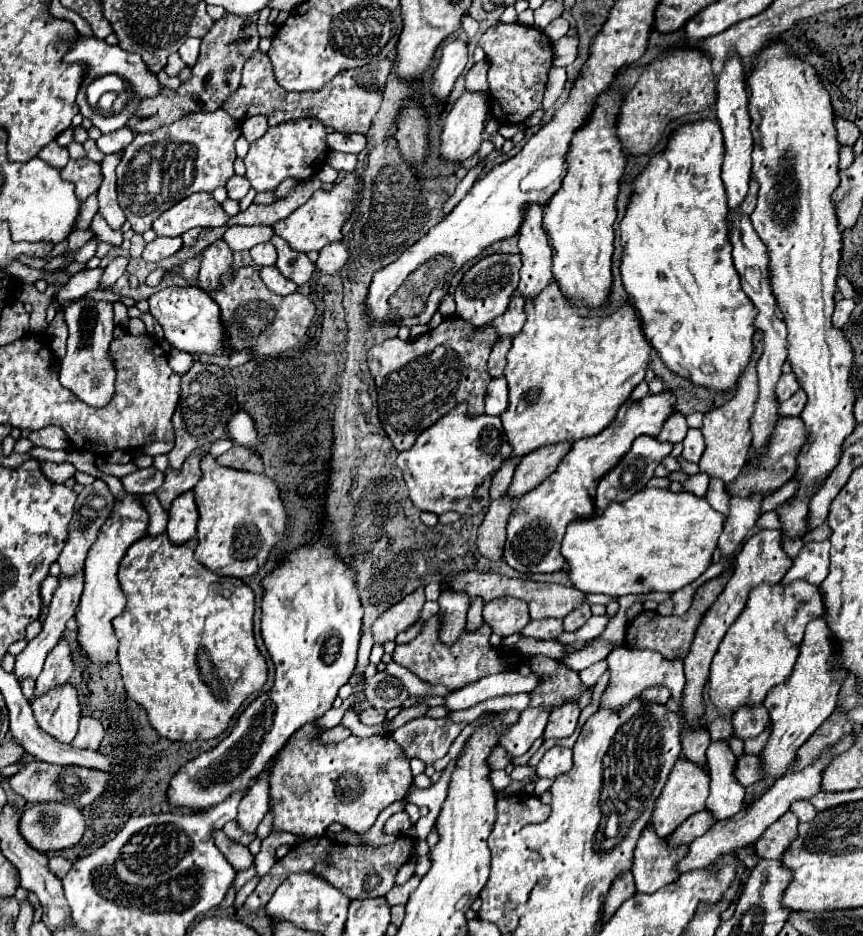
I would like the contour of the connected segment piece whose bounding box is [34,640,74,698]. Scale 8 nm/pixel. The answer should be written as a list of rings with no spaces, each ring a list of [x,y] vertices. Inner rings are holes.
[[[60,640],[50,654],[46,656],[46,664],[42,674],[36,678],[36,692],[34,698],[38,694],[44,694],[48,688],[64,684],[70,674],[74,672],[74,660],[72,660],[72,648],[66,640]]]

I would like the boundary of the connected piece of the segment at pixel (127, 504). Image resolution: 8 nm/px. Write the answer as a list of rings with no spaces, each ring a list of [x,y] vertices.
[[[128,496],[124,500],[116,500],[106,524],[102,526],[98,540],[88,552],[86,558],[86,568],[84,568],[84,592],[80,606],[76,608],[76,620],[78,620],[78,642],[94,662],[114,662],[116,660],[116,650],[118,650],[118,640],[114,636],[112,620],[124,610],[126,606],[126,596],[120,590],[116,572],[118,564],[124,558],[124,552],[128,546],[132,546],[138,538],[146,536],[148,528],[148,514],[142,508],[138,496]]]

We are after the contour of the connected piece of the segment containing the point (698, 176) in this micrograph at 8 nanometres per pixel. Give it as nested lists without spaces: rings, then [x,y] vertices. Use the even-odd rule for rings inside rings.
[[[706,118],[706,120],[696,120],[696,122],[688,122],[682,124],[680,128],[676,128],[670,136],[668,136],[668,144],[662,152],[658,152],[642,170],[640,176],[634,178],[632,184],[632,196],[626,208],[626,216],[620,222],[620,244],[622,244],[622,262],[620,262],[620,274],[622,274],[622,282],[626,292],[632,296],[634,306],[642,318],[642,328],[646,338],[652,342],[652,346],[656,348],[656,352],[660,354],[660,358],[664,360],[664,364],[676,372],[678,376],[690,378],[690,382],[694,382],[696,386],[702,386],[706,390],[712,392],[726,392],[732,390],[740,376],[744,374],[746,366],[750,364],[750,358],[754,356],[754,342],[752,342],[752,334],[754,334],[754,318],[756,318],[756,310],[754,304],[750,302],[750,298],[744,294],[744,290],[740,288],[740,278],[738,272],[732,264],[732,250],[730,250],[730,240],[728,240],[728,226],[726,226],[726,214],[728,214],[728,206],[726,206],[726,194],[724,194],[724,184],[722,178],[718,176],[718,168],[722,168],[722,158],[724,158],[724,142],[722,142],[722,132],[720,126],[714,118]]]

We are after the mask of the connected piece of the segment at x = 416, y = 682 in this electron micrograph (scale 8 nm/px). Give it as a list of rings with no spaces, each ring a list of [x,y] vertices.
[[[394,661],[386,665],[385,672],[397,677],[408,691],[409,696],[430,694],[432,696],[445,697],[452,692],[442,685],[424,683],[411,671],[396,664]]]

